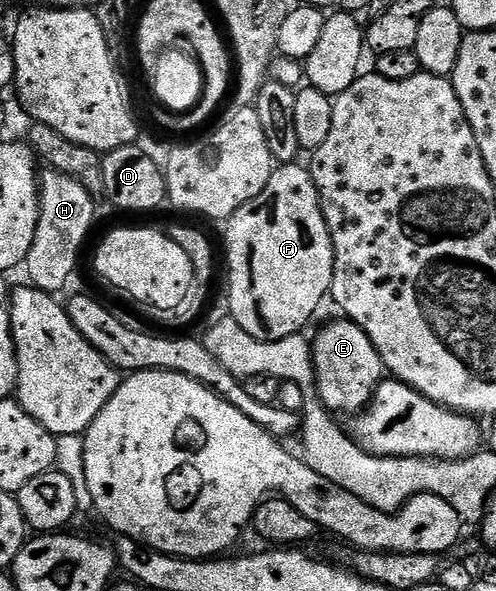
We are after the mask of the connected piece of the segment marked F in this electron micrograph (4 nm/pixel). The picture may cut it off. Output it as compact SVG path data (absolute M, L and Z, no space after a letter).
M299 162L277 166L272 172L270 181L266 181L266 189L262 189L262 193L258 193L258 197L254 197L254 201L246 201L246 205L242 205L242 209L238 209L226 221L225 227L228 228L224 231L224 251L228 254L228 284L226 284L226 290L230 317L234 321L238 321L238 325L242 325L242 329L246 329L246 333L250 333L250 337L258 337L262 341L278 341L291 335L301 334L305 330L304 326L311 321L312 314L319 309L320 302L329 298L332 289L334 249L332 248L330 229L326 229L326 217L322 217L318 189L312 180L311 170L307 166L300 166Z

